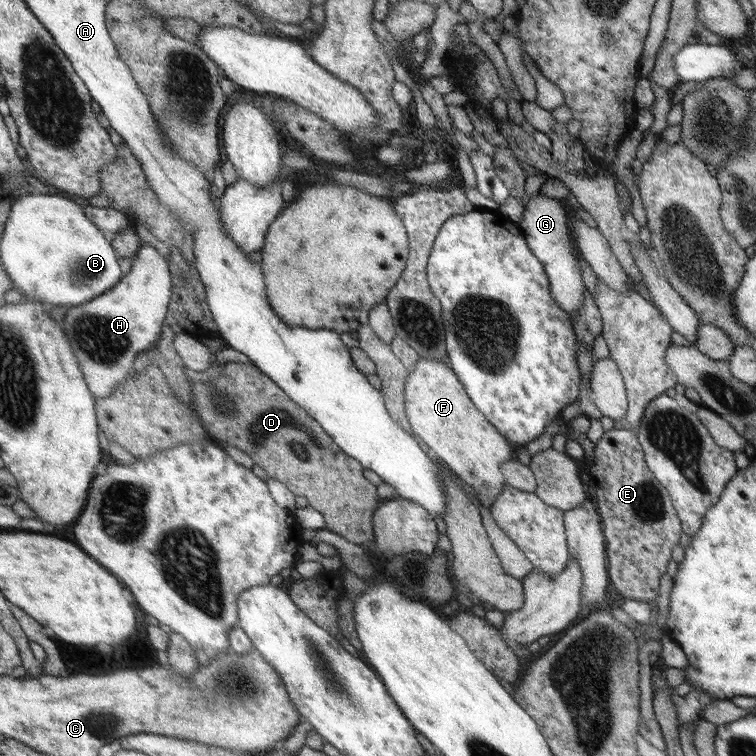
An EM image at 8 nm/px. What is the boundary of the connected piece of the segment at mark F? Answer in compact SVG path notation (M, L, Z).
M418 359L404 386L407 417L422 445L446 470L476 489L478 500L490 508L506 485L502 463L510 461L512 446L468 397L467 389L446 360Z

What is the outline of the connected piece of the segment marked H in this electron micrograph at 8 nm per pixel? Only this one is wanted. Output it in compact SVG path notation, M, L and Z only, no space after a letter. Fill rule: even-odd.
M152 245L139 247L132 269L120 283L91 302L70 308L64 318L64 334L78 358L88 388L97 399L108 398L132 372L136 356L152 348L167 320L174 278L170 265Z

